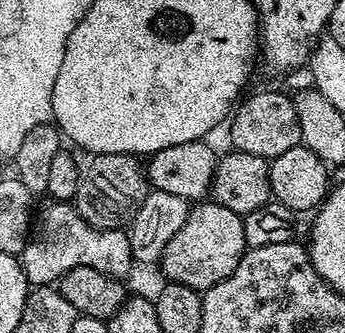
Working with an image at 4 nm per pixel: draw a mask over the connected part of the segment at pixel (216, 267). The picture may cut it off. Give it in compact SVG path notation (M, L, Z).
M200 200L189 209L186 224L182 224L182 228L178 228L166 244L158 269L165 274L168 282L186 284L205 292L230 277L248 249L243 217L230 212L230 208L222 208L222 204L217 202Z

